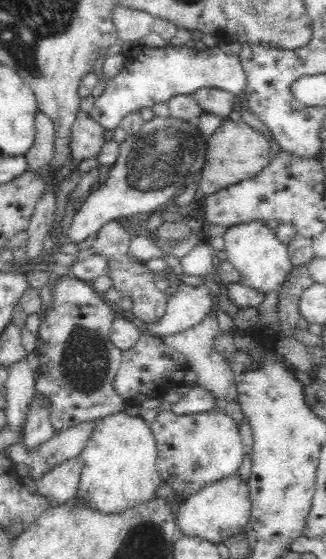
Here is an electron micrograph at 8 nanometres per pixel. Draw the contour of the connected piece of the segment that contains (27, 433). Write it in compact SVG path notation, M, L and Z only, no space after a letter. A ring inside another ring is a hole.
M34 393L29 402L23 437L19 442L26 451L35 451L52 439L54 434L56 432L49 421L48 399L44 399L40 393Z

